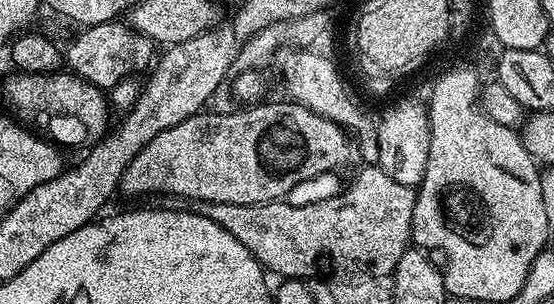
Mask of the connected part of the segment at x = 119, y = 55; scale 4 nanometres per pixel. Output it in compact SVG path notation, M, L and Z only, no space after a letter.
M120 20L83 29L64 50L64 62L69 71L103 90L112 90L120 81L137 77L137 72L145 73L155 56L154 41Z

